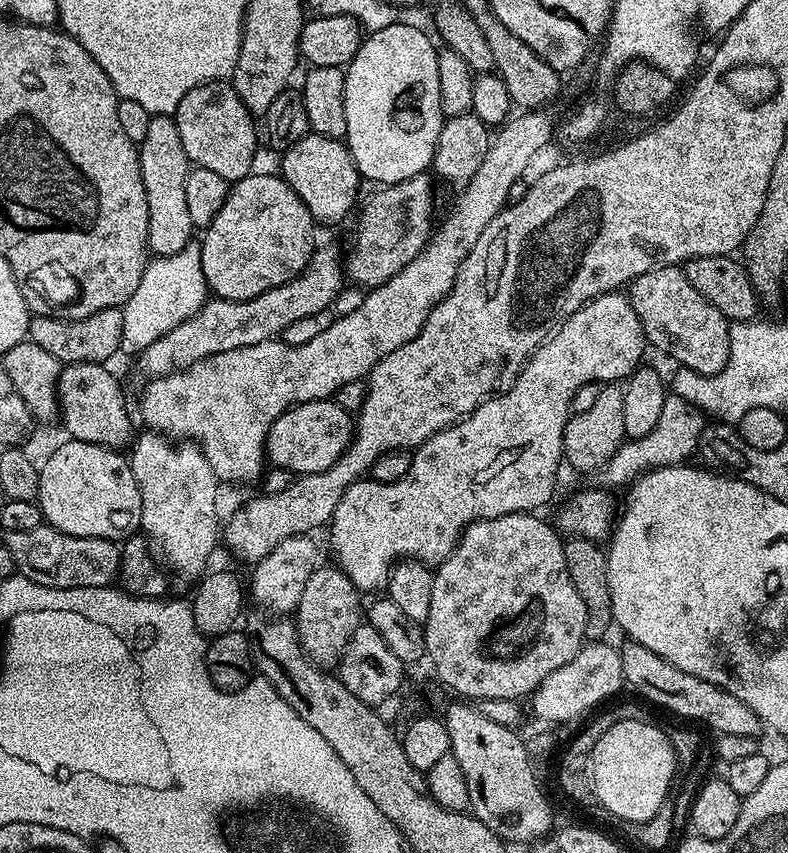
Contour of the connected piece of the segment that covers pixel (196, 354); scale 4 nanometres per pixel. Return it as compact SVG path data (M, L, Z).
M317 247L308 259L308 265L294 278L290 278L290 282L274 290L266 290L266 294L258 294L258 298L209 299L198 310L198 314L186 318L182 326L174 326L170 334L158 338L158 342L150 342L150 346L140 352L140 372L144 378L168 376L171 372L189 368L202 358L210 358L226 350L242 350L242 346L258 346L258 342L283 337L286 326L298 322L298 318L329 311L333 307L331 304L339 298L344 284L346 268L342 263L342 252L336 248Z

